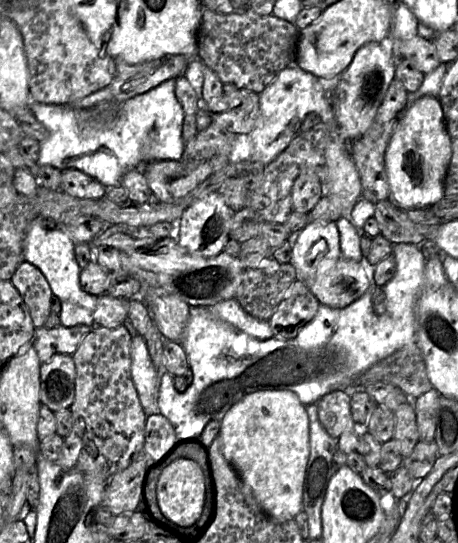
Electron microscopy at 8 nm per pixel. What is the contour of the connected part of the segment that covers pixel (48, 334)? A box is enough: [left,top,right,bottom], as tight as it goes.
[32,325,92,364]

